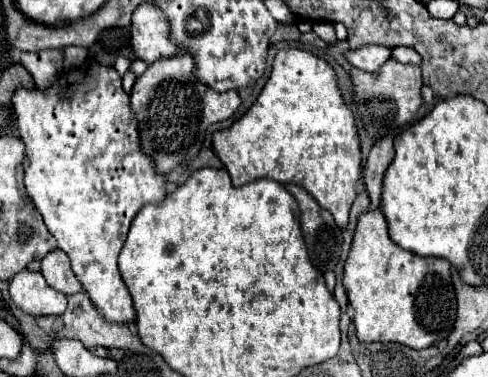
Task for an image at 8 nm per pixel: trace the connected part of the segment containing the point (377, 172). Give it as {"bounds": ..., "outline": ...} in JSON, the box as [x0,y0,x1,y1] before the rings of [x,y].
{"bounds":[363,136,395,208],"outline":[[[383,136],[383,140],[377,140],[367,156],[365,162],[365,172],[363,172],[363,180],[371,198],[373,208],[379,206],[379,194],[381,194],[381,182],[383,182],[383,174],[387,170],[387,166],[391,164],[395,156],[393,150],[393,138],[391,136]]]}

